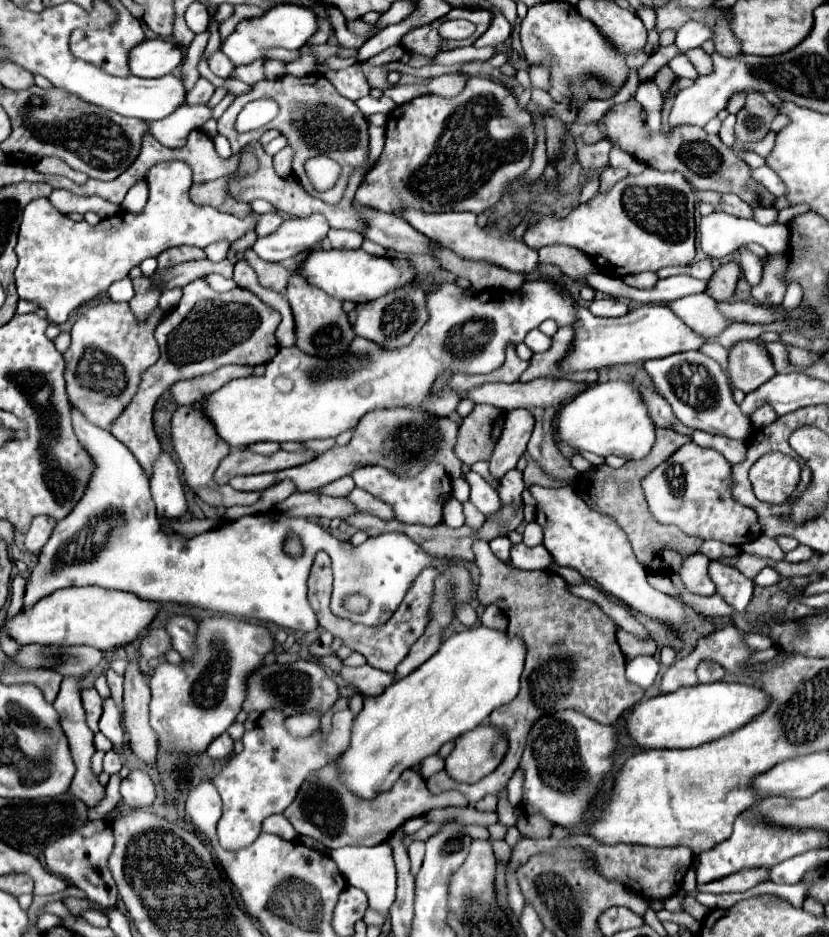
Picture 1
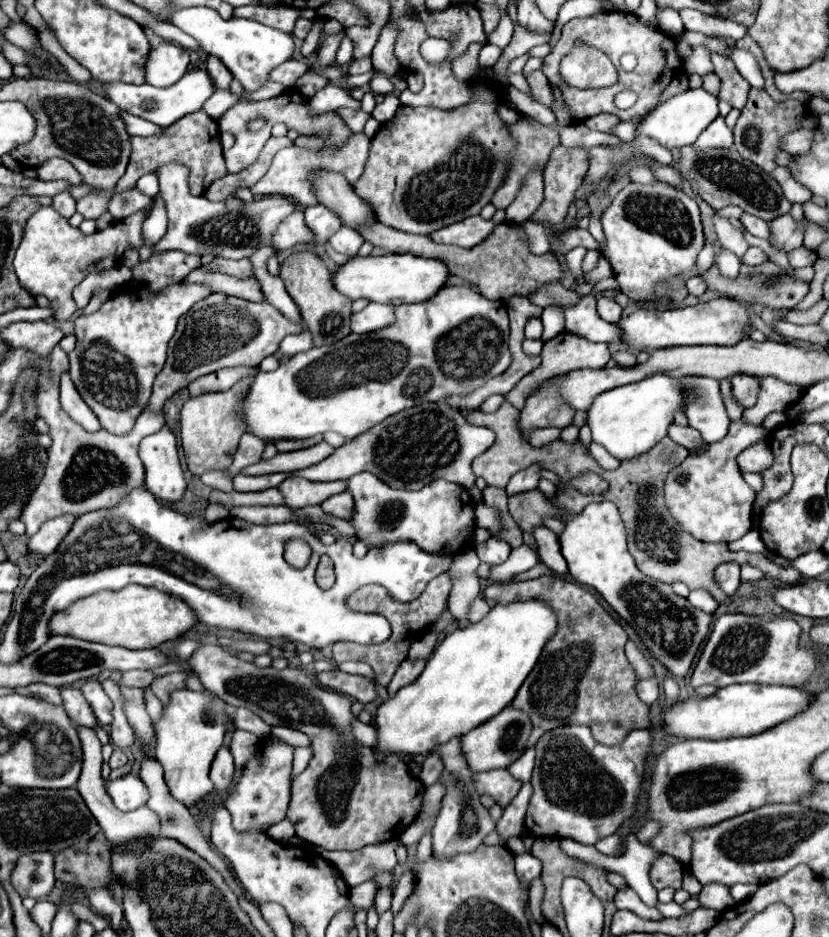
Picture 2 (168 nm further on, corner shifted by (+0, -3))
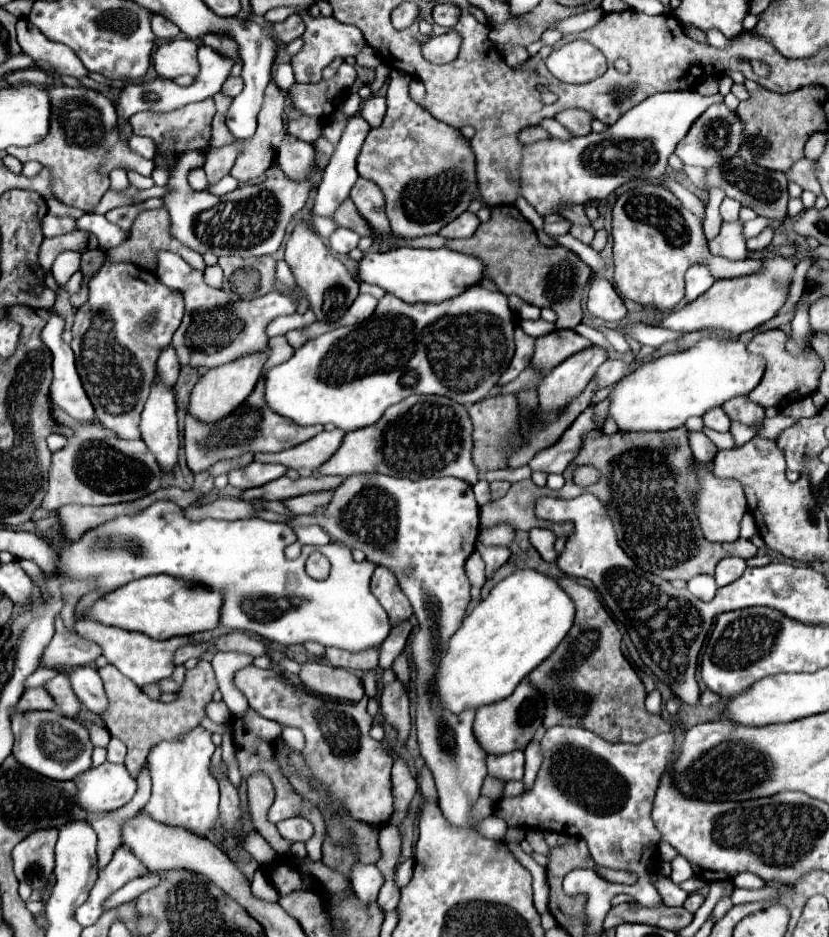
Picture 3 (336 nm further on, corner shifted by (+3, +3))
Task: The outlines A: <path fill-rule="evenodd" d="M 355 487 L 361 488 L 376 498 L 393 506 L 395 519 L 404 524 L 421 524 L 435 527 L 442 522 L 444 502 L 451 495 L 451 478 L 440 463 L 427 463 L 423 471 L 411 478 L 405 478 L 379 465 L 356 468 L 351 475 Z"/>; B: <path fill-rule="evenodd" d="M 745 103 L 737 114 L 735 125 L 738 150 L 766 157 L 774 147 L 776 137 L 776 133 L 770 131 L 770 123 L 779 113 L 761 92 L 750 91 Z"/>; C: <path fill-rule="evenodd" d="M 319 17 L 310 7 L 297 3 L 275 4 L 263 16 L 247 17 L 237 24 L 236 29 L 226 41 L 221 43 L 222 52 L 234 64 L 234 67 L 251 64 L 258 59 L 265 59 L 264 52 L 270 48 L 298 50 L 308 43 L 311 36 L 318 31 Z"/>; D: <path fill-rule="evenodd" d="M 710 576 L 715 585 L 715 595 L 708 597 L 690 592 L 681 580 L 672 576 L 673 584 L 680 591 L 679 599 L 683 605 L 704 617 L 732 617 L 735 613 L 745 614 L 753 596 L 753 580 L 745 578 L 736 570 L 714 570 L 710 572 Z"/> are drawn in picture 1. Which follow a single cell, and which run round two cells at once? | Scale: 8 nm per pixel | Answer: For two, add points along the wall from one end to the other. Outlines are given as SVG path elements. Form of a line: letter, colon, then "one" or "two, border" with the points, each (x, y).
A: one
B: two, border (769, 130), (760, 139), (750, 142), (746, 146), (747, 150)
C: one
D: two, border (715, 595), (718, 594), (735, 612)

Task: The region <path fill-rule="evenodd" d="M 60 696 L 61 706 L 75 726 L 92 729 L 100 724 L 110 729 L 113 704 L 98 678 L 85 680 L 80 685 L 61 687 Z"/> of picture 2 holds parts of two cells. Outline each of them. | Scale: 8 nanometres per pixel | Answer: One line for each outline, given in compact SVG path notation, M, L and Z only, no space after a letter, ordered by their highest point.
M98 678L85 680L83 683L80 683L79 688L90 705L94 716L96 716L97 724L110 729L113 721L113 704Z
M79 685L61 687L60 696L63 701L61 706L64 706L72 724L91 729L95 727L96 716L94 716L84 694L80 692Z

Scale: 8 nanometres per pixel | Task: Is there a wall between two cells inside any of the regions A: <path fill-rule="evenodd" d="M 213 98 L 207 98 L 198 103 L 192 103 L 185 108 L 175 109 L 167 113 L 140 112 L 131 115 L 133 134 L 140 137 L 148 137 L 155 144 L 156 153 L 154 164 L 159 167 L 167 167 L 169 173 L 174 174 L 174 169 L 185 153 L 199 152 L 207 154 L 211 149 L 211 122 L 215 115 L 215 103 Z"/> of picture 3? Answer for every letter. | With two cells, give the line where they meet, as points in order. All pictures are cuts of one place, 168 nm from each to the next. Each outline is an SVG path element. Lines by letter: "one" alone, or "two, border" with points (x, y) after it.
A: one

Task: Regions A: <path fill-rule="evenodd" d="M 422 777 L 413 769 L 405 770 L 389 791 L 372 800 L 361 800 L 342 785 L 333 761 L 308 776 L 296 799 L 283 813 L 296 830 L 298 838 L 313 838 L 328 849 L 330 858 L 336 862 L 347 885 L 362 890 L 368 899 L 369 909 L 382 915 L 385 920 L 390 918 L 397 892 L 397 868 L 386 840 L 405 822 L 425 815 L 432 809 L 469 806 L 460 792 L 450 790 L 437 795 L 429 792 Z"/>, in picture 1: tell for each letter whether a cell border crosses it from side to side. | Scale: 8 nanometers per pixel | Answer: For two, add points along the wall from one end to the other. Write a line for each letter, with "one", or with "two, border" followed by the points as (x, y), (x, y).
A: two, border (385, 843), (371, 846), (344, 845), (328, 850)

